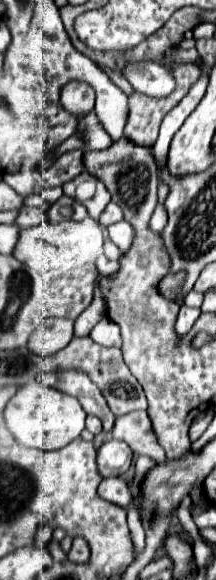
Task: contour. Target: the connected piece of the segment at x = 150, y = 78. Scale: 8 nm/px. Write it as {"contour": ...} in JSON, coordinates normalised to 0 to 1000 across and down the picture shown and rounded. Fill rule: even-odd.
{"contour":[[[602,107],[565,117],[574,134],[657,162],[769,169],[806,159],[815,141],[796,124],[722,107]]]}

